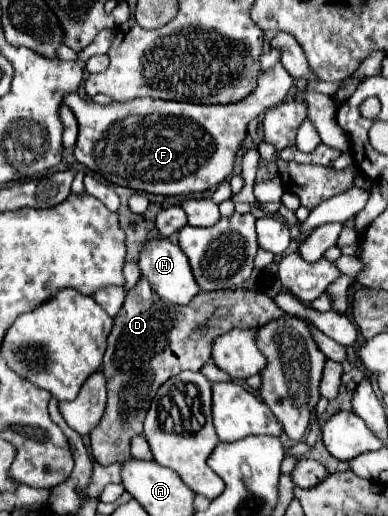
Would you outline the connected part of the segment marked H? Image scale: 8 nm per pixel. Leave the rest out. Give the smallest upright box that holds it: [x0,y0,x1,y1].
[139,238,201,306]

